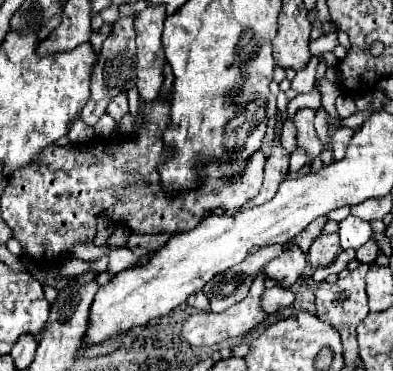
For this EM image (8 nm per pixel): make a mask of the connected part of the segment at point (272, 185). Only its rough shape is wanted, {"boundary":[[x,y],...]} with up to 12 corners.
{"boundary":[[273,140],[267,158],[265,182],[251,206],[271,200],[287,174],[289,154]]}

